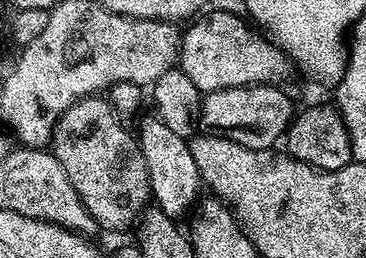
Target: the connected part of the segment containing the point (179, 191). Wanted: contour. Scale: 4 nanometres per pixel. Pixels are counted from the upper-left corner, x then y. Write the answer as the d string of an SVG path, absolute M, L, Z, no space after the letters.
M148 114L148 117L141 122L138 139L142 158L146 158L146 174L150 178L151 199L155 207L161 208L173 218L181 218L180 216L184 215L187 217L197 207L202 196L200 193L202 181L198 174L198 165L194 163L194 154L190 154L188 140L174 134L174 130L170 130L170 126L166 126L166 122L162 122L154 114Z

